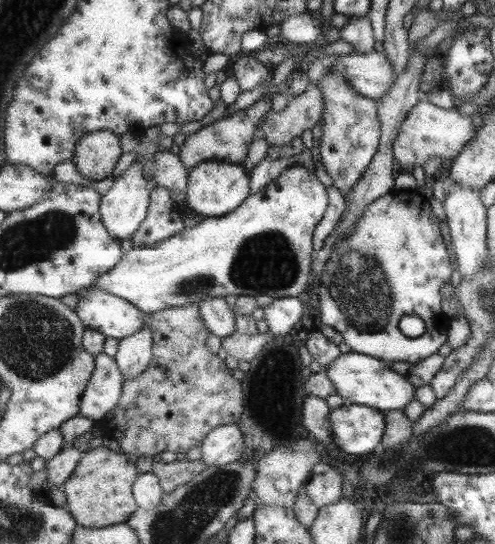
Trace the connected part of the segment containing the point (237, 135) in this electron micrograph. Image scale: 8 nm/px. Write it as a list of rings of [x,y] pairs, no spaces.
[[[286,83],[273,86],[269,89],[268,93],[259,96],[259,99],[251,106],[238,110],[231,116],[223,117],[209,126],[203,126],[200,130],[192,132],[180,146],[179,154],[181,160],[186,164],[188,171],[196,166],[197,163],[210,160],[243,165],[246,157],[248,157],[250,145],[252,145],[254,137],[256,137],[258,125],[261,125],[267,113],[273,109],[271,104],[272,96],[284,93],[286,86]]]

